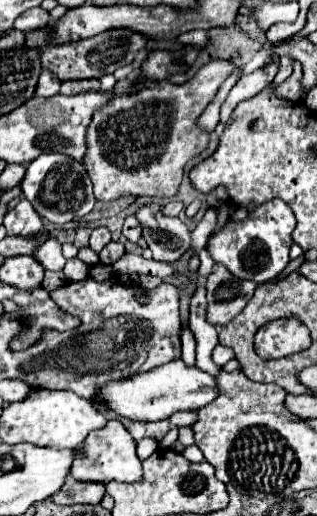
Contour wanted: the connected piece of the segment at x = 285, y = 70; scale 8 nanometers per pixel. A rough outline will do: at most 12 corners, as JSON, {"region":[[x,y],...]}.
{"region":[[282,56],[274,79],[282,83],[292,74],[290,56]]}

